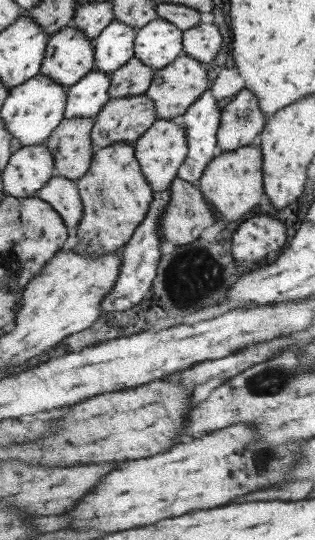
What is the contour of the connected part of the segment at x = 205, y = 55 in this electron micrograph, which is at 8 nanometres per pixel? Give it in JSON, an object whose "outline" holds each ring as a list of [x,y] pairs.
{"outline":[[[200,23],[184,32],[184,51],[200,62],[211,63],[219,55],[223,35],[215,23]]]}

